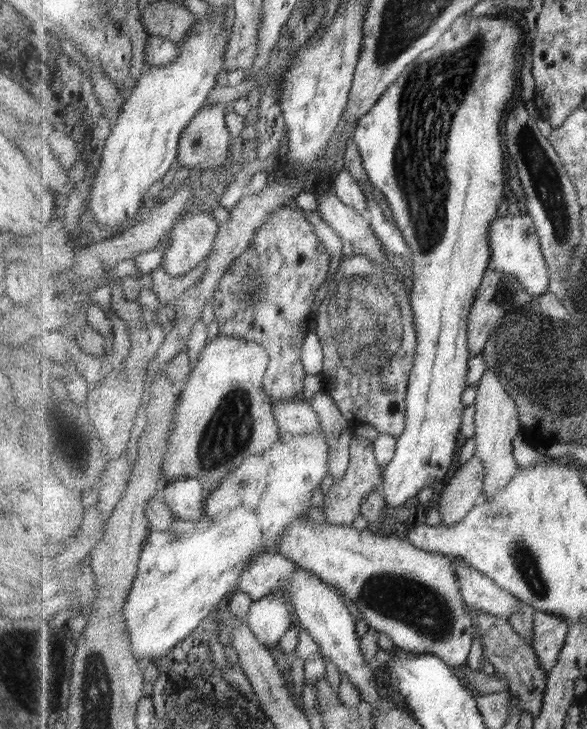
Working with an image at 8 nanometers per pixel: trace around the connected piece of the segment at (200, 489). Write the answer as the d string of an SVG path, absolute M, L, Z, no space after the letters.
M179 478L168 482L161 494L173 513L181 520L203 520L205 518L205 484L198 478Z

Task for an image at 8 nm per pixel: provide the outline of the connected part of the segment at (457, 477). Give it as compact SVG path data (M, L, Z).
M479 456L466 457L463 466L447 480L436 494L434 505L441 515L441 525L463 522L473 507L481 502L485 485L485 465Z

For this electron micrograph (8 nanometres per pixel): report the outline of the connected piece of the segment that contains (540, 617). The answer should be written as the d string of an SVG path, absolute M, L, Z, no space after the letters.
M536 612L531 646L547 673L558 664L569 630L570 624L566 619L547 612Z

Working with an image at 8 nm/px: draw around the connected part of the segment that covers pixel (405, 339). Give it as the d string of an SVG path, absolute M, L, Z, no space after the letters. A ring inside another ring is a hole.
M364 255L349 256L342 260L315 316L316 331L323 343L325 366L320 375L325 392L334 398L340 412L347 417L353 428L367 424L379 433L397 437L406 431L407 390L418 343L410 292L403 286L395 274L377 262Z

